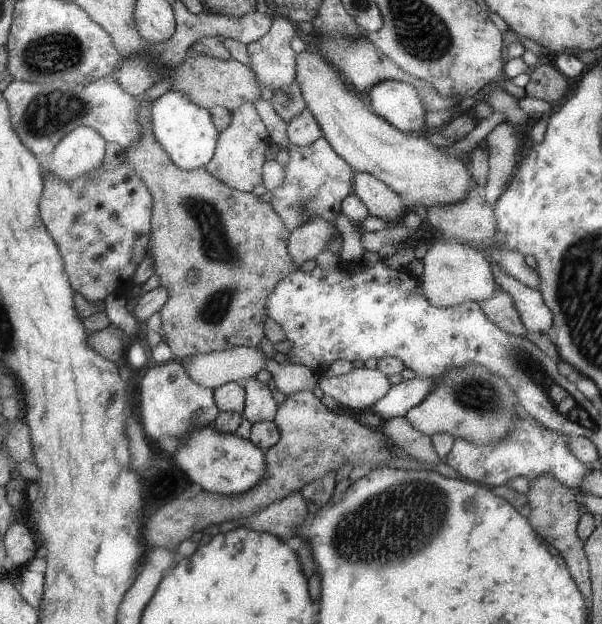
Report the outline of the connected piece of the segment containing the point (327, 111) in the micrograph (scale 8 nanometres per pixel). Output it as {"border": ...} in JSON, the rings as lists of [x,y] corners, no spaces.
{"border":[[[307,50],[295,54],[297,81],[302,90],[306,107],[315,116],[324,137],[355,170],[382,179],[399,198],[407,211],[413,206],[433,208],[455,204],[469,196],[471,188],[480,190],[474,174],[469,170],[465,156],[441,150],[426,139],[426,133],[406,133],[393,126],[387,119],[373,114],[367,104],[357,96],[339,71],[319,52]]]}

